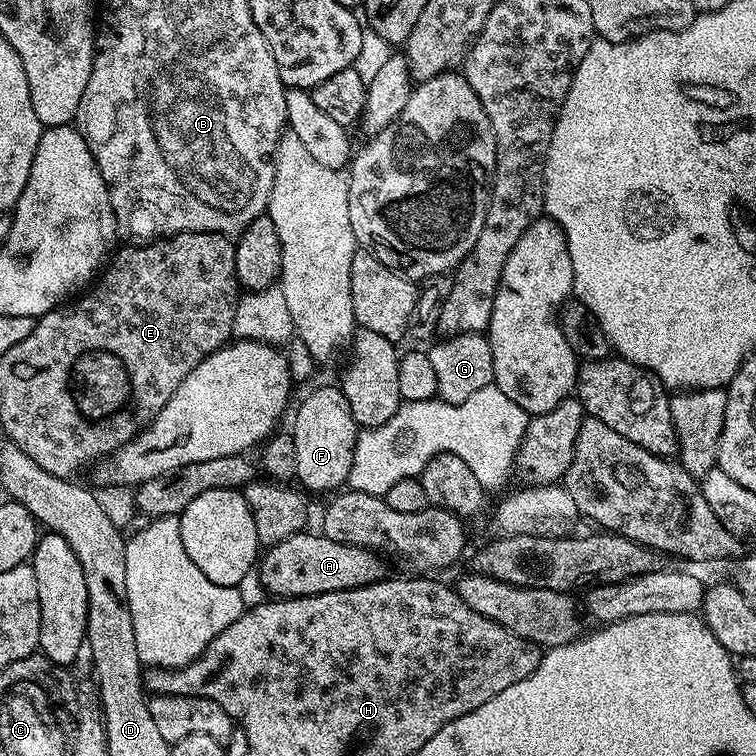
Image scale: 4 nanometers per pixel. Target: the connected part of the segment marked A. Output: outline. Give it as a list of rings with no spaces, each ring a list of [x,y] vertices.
[[[305,530],[291,535],[261,555],[258,572],[260,568],[260,582],[269,591],[269,595],[279,599],[313,596],[316,593],[361,588],[385,577],[381,555],[373,549],[334,542],[323,534],[311,532]]]

